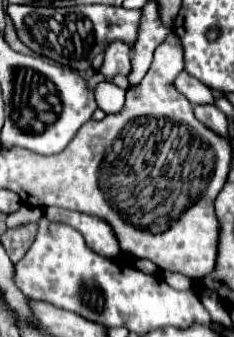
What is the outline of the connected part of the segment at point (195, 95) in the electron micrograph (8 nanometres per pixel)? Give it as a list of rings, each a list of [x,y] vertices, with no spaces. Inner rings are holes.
[[[182,70],[176,80],[174,80],[174,88],[184,96],[188,98],[192,104],[214,104],[214,94],[212,90],[202,84],[198,78],[190,76],[186,70]]]

